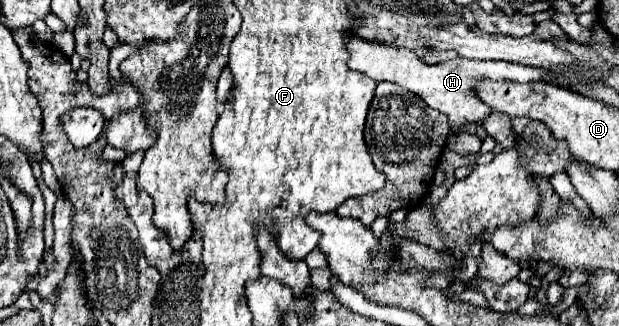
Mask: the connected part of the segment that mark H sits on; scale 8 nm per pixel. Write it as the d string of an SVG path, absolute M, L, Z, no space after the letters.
M345 32L347 40L347 50L349 50L349 66L357 72L367 74L369 78L381 82L395 82L407 88L409 92L419 94L421 100L425 100L431 108L439 110L441 114L447 114L451 120L451 130L457 134L459 128L467 122L481 124L483 118L489 114L489 106L479 100L475 94L475 82L483 78L491 80L519 80L519 82L529 82L529 80L543 80L543 82L557 82L555 78L549 76L547 70L543 68L527 68L521 64L507 64L503 60L469 60L469 58L455 58L449 62L441 64L425 64L417 58L413 50L407 48L397 48L391 44L381 44L373 40L365 40L355 36L353 32Z

